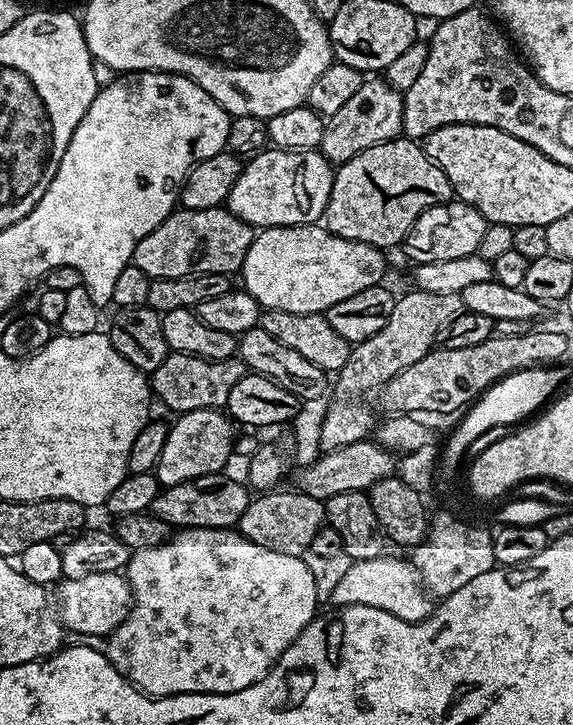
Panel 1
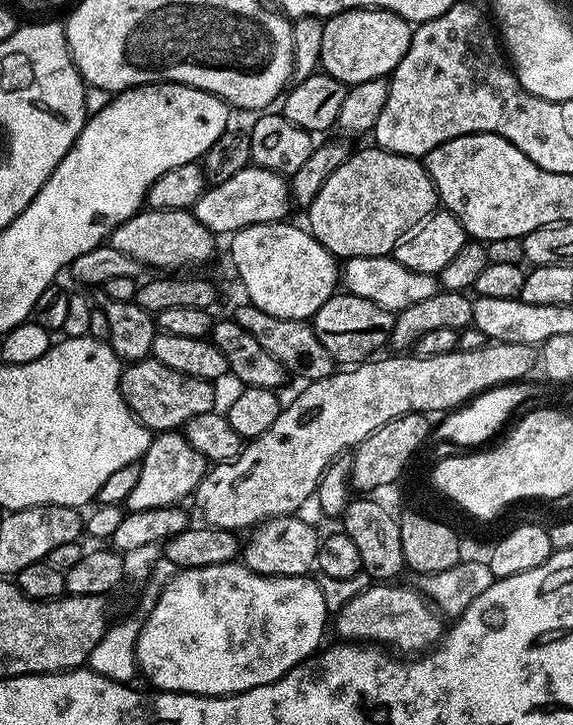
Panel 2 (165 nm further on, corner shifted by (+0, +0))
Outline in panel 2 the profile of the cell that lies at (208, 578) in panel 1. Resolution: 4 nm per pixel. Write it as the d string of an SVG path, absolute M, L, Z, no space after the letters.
M243 562L219 564L218 566L198 566L180 570L175 578L165 586L158 598L154 610L150 611L145 625L136 639L136 666L137 669L153 685L153 689L161 692L191 692L197 696L234 696L238 692L254 690L258 686L266 686L278 678L282 678L294 666L298 666L321 647L320 639L324 636L324 627L329 627L330 612L324 601L324 592L307 576L263 576L250 570Z

